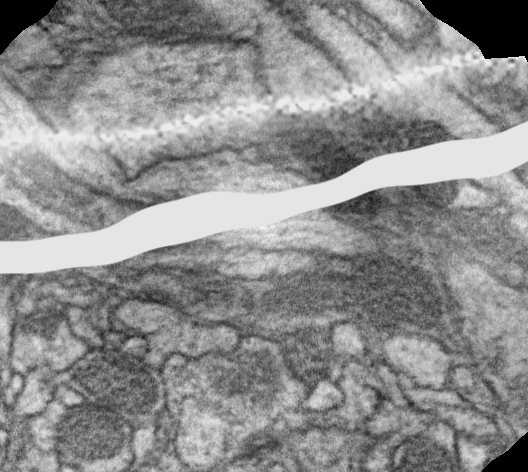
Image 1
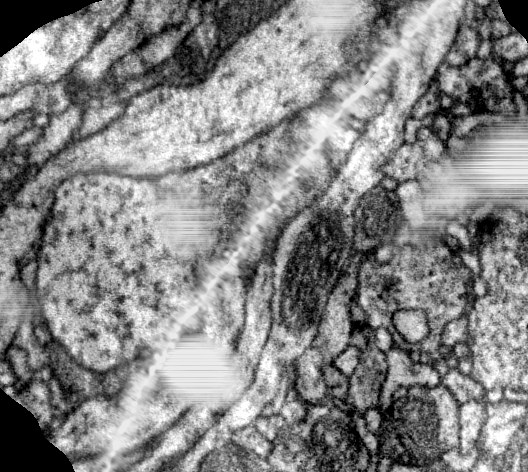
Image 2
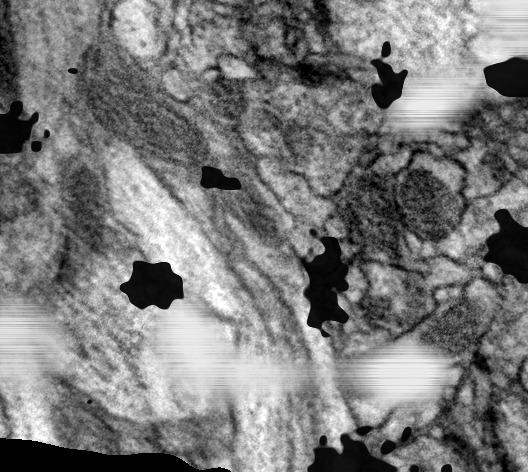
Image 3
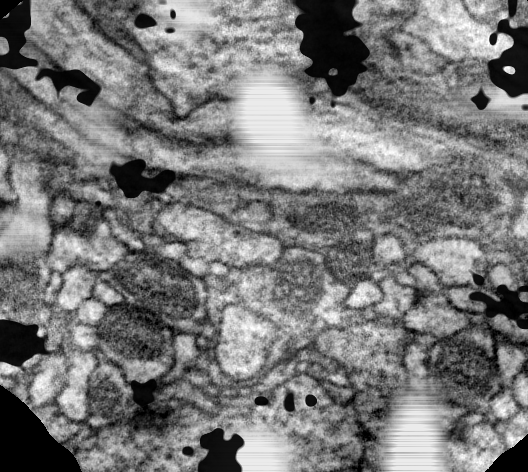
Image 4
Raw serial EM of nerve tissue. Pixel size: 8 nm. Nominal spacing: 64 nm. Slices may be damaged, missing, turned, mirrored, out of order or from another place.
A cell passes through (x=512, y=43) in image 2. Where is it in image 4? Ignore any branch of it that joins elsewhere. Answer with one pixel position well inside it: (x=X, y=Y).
(x=503, y=407)

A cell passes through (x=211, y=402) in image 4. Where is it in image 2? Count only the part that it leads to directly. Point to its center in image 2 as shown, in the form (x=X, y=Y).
(x=471, y=418)

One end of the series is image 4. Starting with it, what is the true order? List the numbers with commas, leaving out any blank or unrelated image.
4, 1, 3, 2

